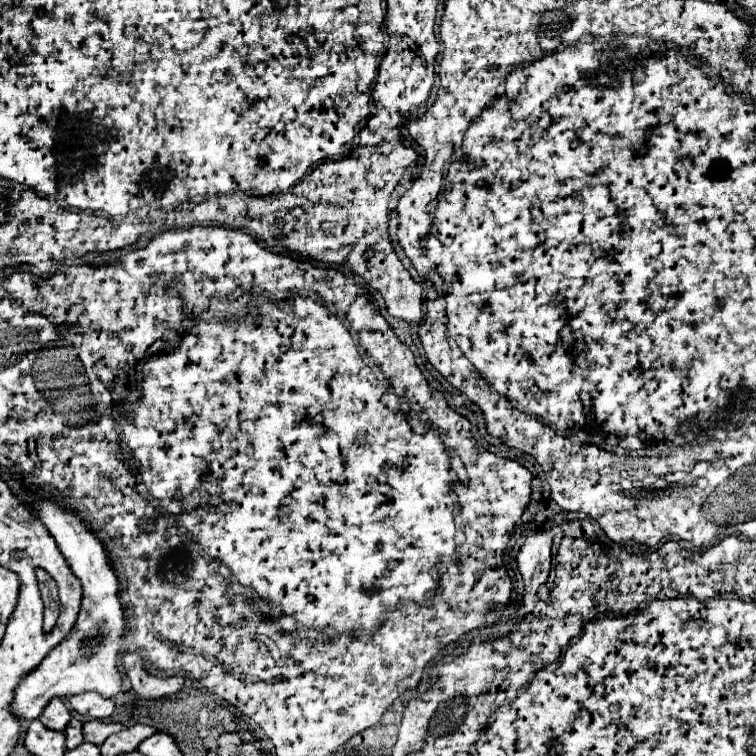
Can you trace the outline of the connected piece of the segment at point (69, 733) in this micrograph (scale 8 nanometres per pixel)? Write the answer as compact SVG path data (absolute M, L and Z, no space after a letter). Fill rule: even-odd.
M70 719L70 723L64 729L64 735L66 735L66 749L74 749L76 745L80 745L84 741L82 723L78 719Z

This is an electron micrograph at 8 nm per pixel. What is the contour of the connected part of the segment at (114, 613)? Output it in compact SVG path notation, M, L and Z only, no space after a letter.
M24 485L16 489L16 495L40 515L50 535L56 539L58 549L68 561L72 573L80 579L84 587L82 609L72 631L14 689L12 715L16 715L20 721L32 721L40 717L48 701L54 697L68 699L72 695L96 691L102 697L110 699L122 691L122 669L118 659L122 635L126 631L126 621L118 599L118 579L112 567L108 565L102 541L96 535L92 535L92 531L84 525L80 517L76 517L68 509L58 509L58 505L52 503L48 497L40 497L24 489Z

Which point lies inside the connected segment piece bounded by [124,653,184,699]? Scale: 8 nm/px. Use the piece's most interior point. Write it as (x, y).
(144, 684)

